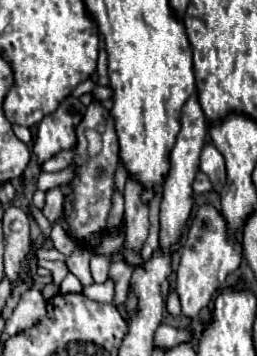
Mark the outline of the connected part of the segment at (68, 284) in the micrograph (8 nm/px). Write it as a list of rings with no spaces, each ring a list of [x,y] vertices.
[[[71,272],[68,273],[68,275],[64,278],[60,285],[60,292],[62,294],[67,293],[81,293],[83,290],[83,287],[79,280],[72,274]]]

